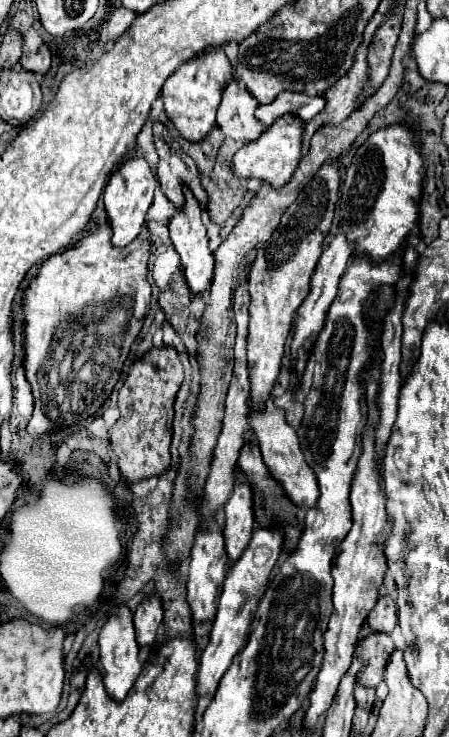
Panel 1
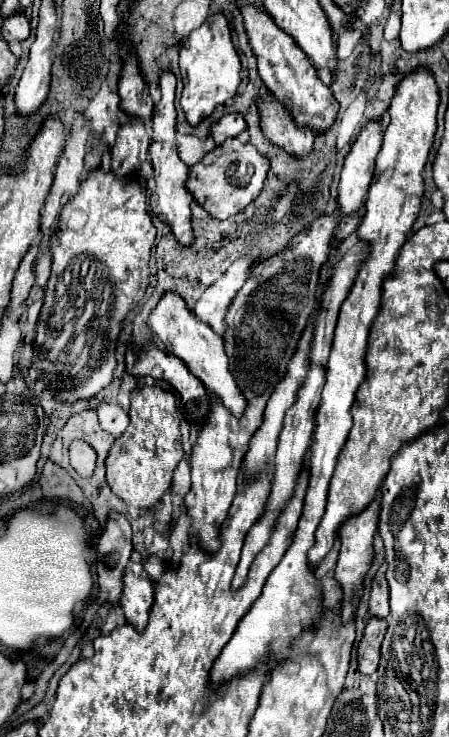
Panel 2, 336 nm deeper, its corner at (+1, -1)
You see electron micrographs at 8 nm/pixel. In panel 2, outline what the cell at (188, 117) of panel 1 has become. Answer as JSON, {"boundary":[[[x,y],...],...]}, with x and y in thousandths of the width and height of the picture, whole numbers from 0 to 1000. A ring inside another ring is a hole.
{"boundary":[[[494,19],[463,22],[459,30],[414,52],[414,57],[401,65],[401,92],[410,106],[401,144],[423,171],[441,171],[477,152],[486,141],[512,136],[535,114],[535,79],[521,68],[503,22]]]}

